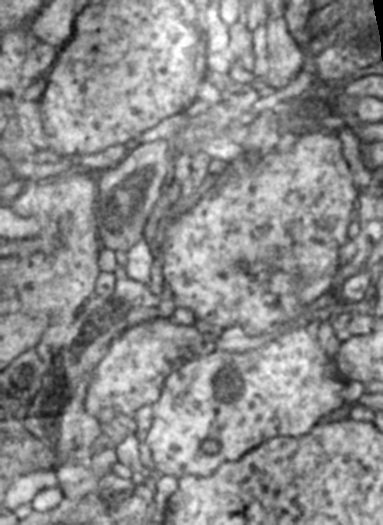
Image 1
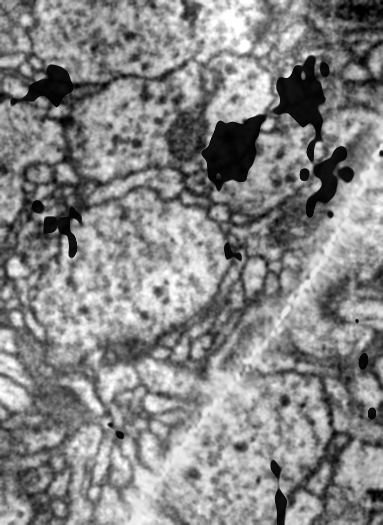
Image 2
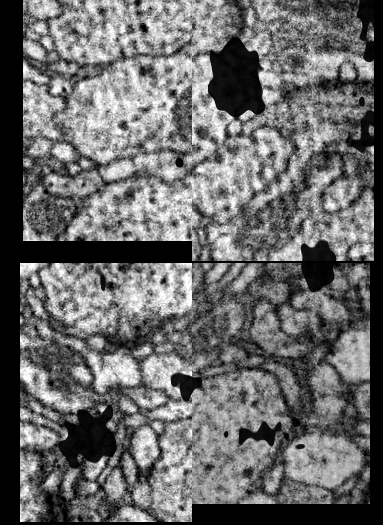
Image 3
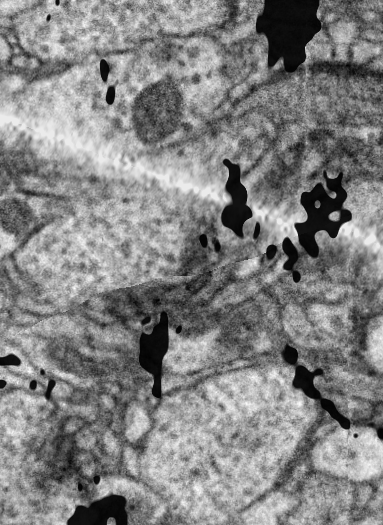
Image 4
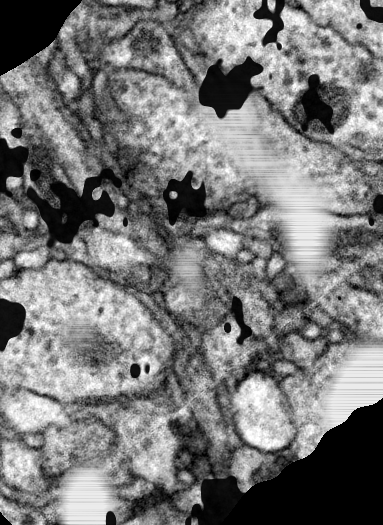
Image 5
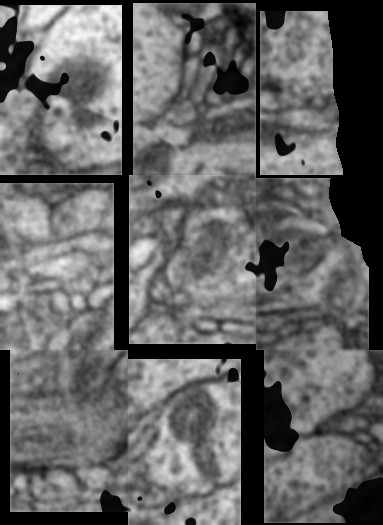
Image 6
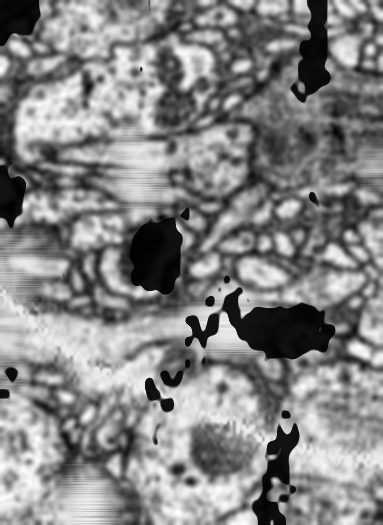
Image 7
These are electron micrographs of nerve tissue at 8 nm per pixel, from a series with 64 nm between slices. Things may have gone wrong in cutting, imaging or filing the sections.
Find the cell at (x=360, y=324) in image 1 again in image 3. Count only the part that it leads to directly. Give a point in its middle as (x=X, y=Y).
(x=41, y=148)

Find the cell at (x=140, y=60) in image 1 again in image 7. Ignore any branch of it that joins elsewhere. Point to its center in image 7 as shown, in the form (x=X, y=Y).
(x=193, y=459)

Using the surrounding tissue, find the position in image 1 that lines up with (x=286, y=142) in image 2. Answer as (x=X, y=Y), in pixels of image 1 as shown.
(x=129, y=395)

